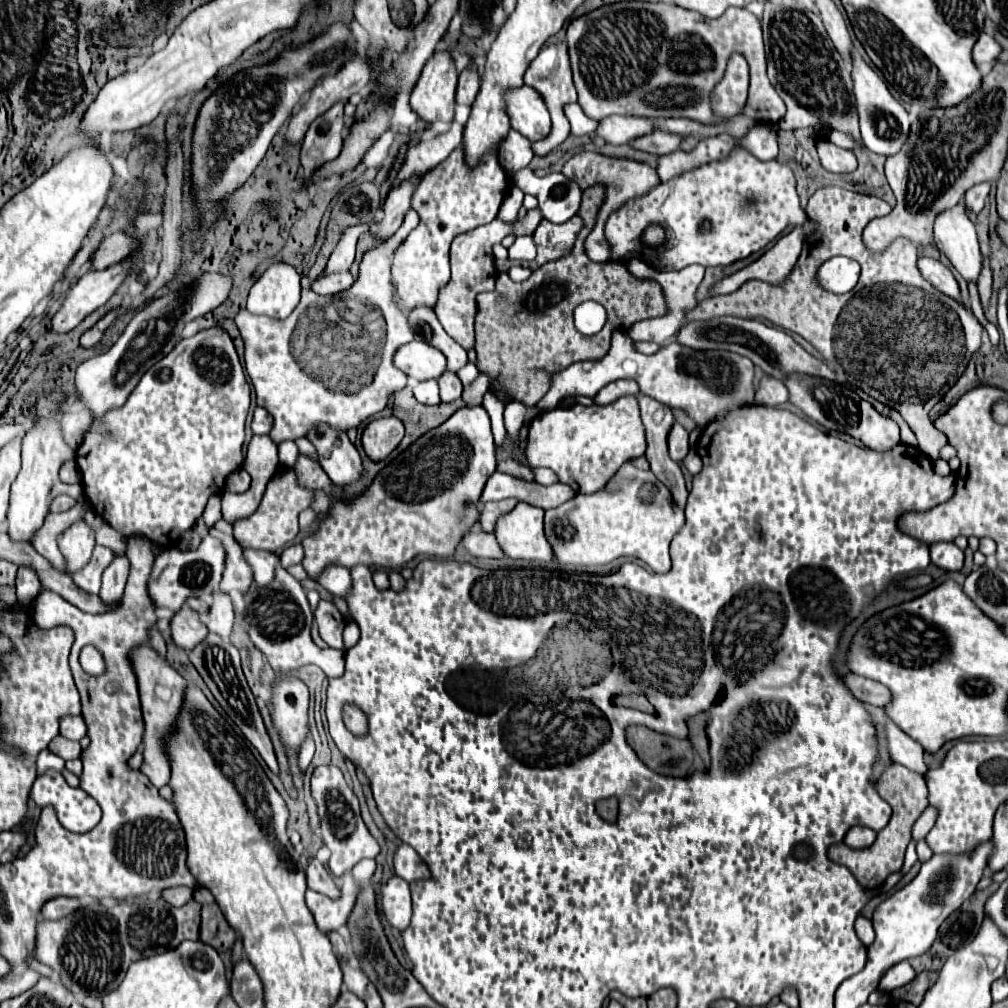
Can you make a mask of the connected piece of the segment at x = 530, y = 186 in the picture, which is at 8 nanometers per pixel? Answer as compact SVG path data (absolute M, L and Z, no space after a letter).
M524 168L516 176L516 186L524 194L534 194L544 218L556 224L566 222L578 214L584 194L578 182L566 178L562 172L552 172L538 178L530 168Z

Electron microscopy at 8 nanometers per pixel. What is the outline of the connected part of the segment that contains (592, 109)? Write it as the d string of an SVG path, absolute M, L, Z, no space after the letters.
M618 2L572 20L566 32L566 46L574 74L574 86L578 90L578 104L594 120L604 120L612 114L636 114L648 118L688 118L702 124L724 124L728 120L714 114L712 92L714 86L722 80L726 64L734 52L742 54L750 66L750 96L742 108L742 114L756 122L772 124L782 120L786 114L782 98L766 76L760 20L746 8L730 8L720 18L710 20L694 10L686 10L676 4Z

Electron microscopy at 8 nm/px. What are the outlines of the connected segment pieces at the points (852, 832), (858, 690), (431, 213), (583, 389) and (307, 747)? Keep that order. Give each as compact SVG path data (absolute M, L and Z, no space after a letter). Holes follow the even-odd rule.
M854 826L846 832L844 836L844 842L850 846L850 848L866 848L870 846L872 842L876 840L876 832L866 828L866 826Z
M846 674L844 682L850 686L850 690L854 692L854 696L866 704L872 706L888 706L892 702L890 698L890 690L884 684L878 684L874 680L856 676L856 674Z
M458 146L442 164L430 170L420 182L412 198L412 208L420 214L420 224L392 254L392 282L396 304L410 314L418 306L432 308L438 298L438 288L450 278L448 250L458 234L474 230L496 218L498 206L508 188L508 178L500 166L496 152L488 154L480 166L468 168L462 146Z
M620 330L620 332L614 332L612 348L604 358L576 362L566 372L564 370L558 372L550 392L547 392L536 406L541 411L548 411L556 408L558 402L566 397L594 398L594 394L600 388L620 378L636 380L642 394L652 396L670 408L684 410L700 428L704 428L714 420L724 420L732 410L756 404L754 386L752 386L754 364L748 358L740 354L718 352L718 350L694 350L678 342L666 344L656 354L646 356L646 354L640 354L634 348L632 338ZM564 384L568 384L568 388L562 388Z
M308 734L306 741L302 744L299 753L299 766L304 774L311 763L315 753L315 743L311 734Z

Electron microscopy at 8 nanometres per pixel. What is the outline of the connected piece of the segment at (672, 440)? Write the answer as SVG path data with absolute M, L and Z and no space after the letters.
M678 422L670 430L668 448L670 448L670 458L674 462L682 462L690 450L689 433Z

